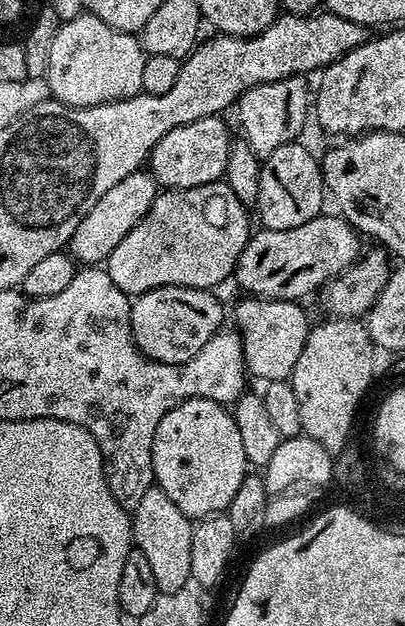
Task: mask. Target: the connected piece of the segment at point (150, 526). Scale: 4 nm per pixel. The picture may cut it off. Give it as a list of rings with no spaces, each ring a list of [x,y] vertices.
[[[158,485],[148,488],[144,492],[140,504],[132,512],[132,542],[152,568],[159,594],[171,594],[177,590],[187,589],[191,581],[192,572],[192,532],[194,526],[172,500],[168,500],[168,492],[164,492]]]

